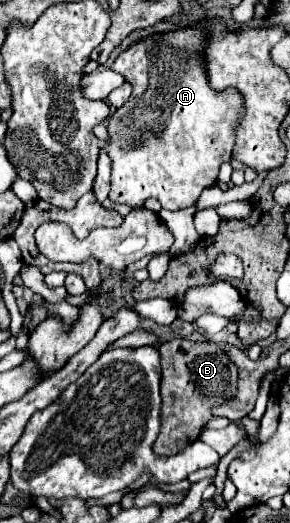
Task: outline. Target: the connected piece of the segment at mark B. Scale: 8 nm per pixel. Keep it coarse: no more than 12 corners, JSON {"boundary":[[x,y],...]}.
{"boundary":[[174,338],[162,356],[158,456],[192,444],[234,398],[218,344]]}

